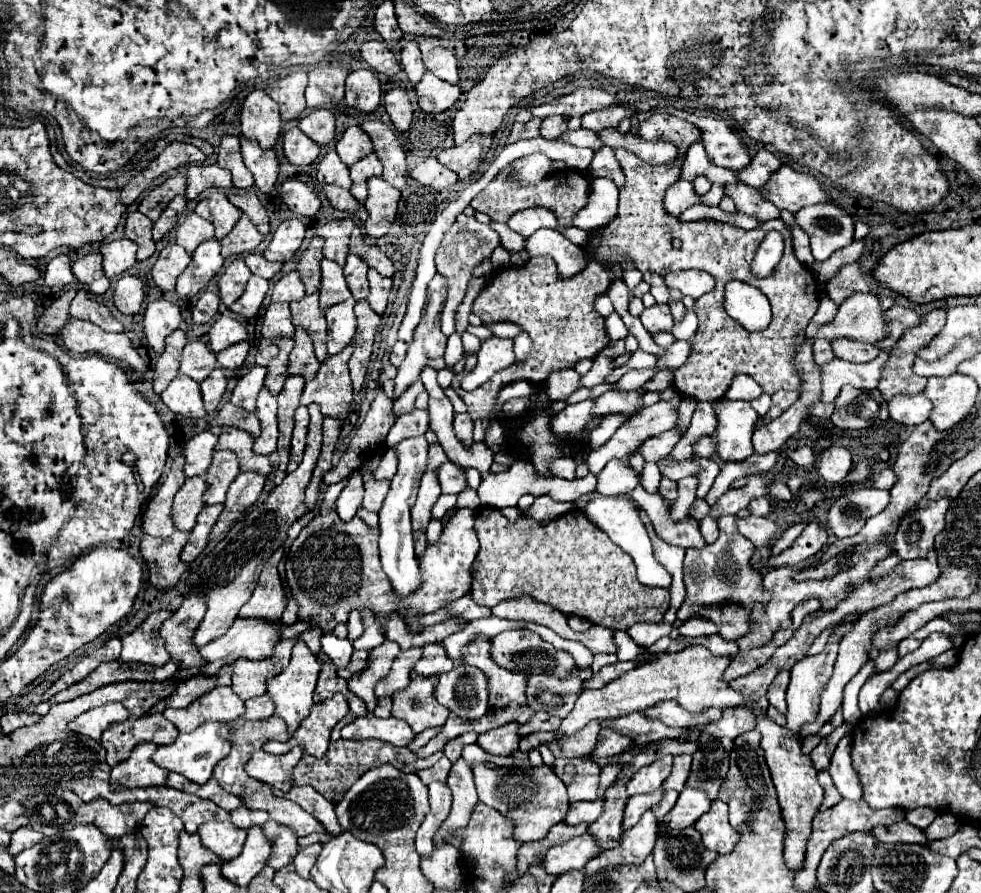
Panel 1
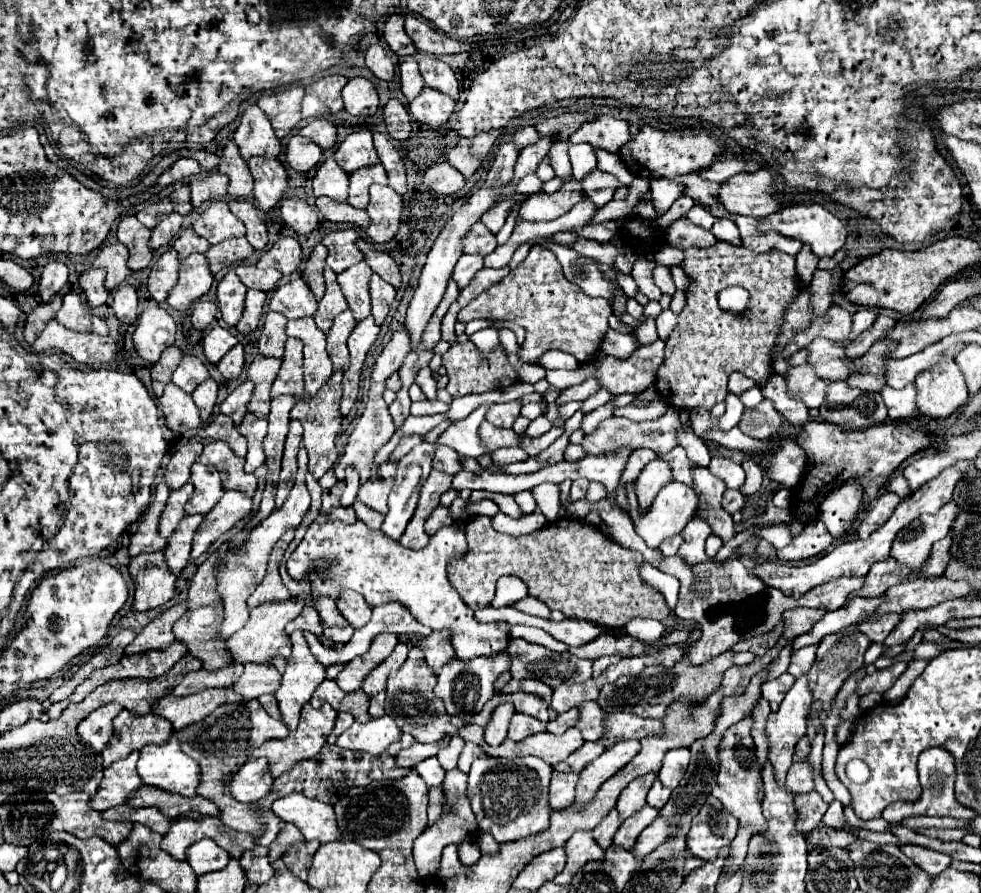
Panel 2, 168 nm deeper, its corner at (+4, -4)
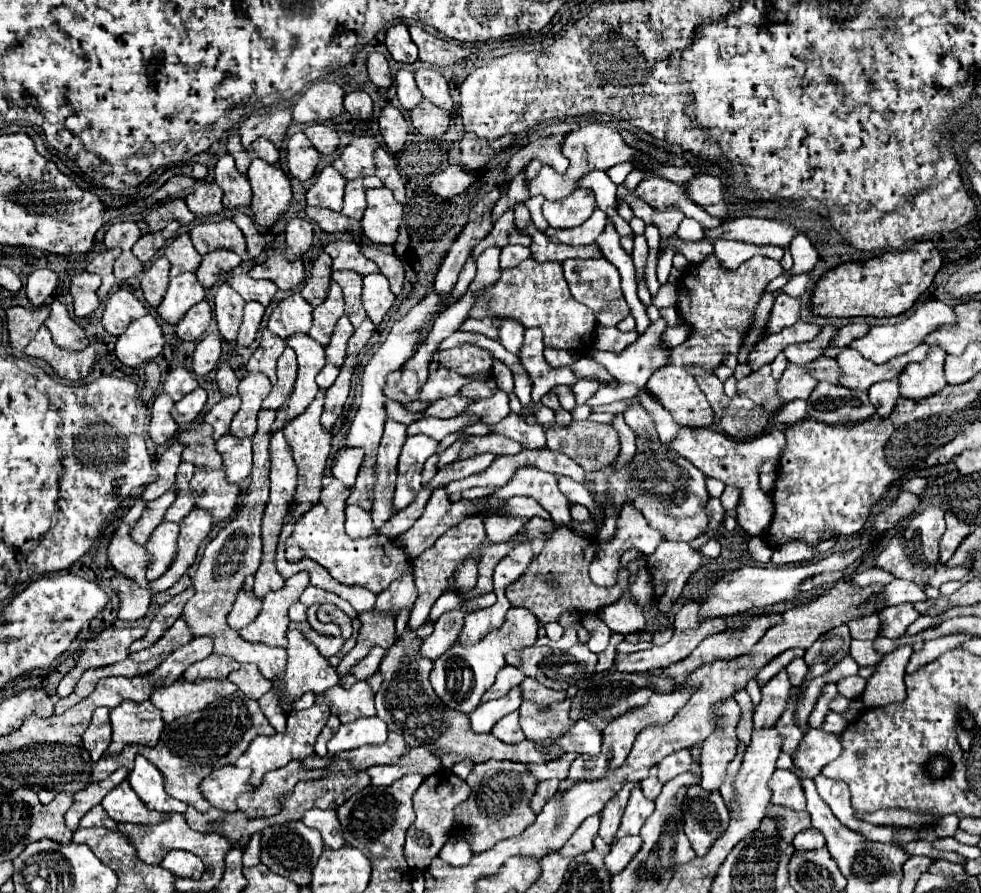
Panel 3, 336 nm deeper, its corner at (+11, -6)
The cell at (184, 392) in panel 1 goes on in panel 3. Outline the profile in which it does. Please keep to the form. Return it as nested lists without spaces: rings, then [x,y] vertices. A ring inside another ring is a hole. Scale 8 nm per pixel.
[[[159,393],[153,401],[153,411],[151,411],[151,423],[149,423],[149,435],[157,445],[163,445],[171,441],[179,429],[177,421],[171,415],[175,401],[167,393]]]

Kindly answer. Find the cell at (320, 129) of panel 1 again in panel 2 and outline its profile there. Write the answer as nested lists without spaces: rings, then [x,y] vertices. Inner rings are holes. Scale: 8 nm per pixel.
[[[314,119],[308,125],[304,125],[300,129],[300,133],[304,137],[308,137],[310,141],[314,141],[316,145],[320,145],[324,151],[332,149],[336,145],[336,127],[326,121],[326,119]]]

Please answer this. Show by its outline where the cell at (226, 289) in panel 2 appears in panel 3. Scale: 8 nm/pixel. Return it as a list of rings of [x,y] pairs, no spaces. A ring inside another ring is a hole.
[[[227,283],[219,285],[215,293],[215,319],[217,319],[219,333],[231,343],[235,343],[241,325],[243,305],[245,301],[239,297],[239,293],[233,287],[229,287]]]

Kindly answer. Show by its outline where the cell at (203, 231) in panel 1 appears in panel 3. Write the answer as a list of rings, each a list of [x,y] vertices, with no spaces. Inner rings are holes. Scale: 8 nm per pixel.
[[[187,233],[171,239],[171,243],[165,247],[165,257],[171,263],[171,277],[183,271],[195,271],[201,263],[201,255],[197,249],[193,249],[191,237]]]

